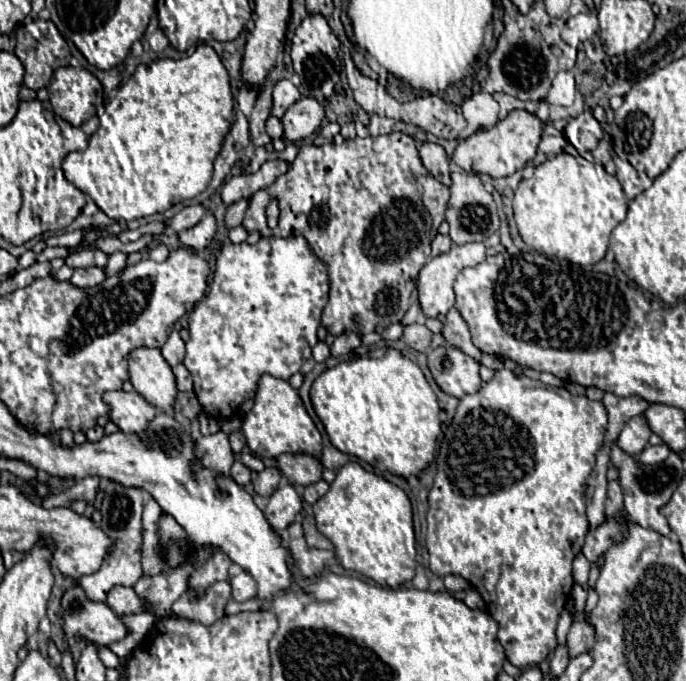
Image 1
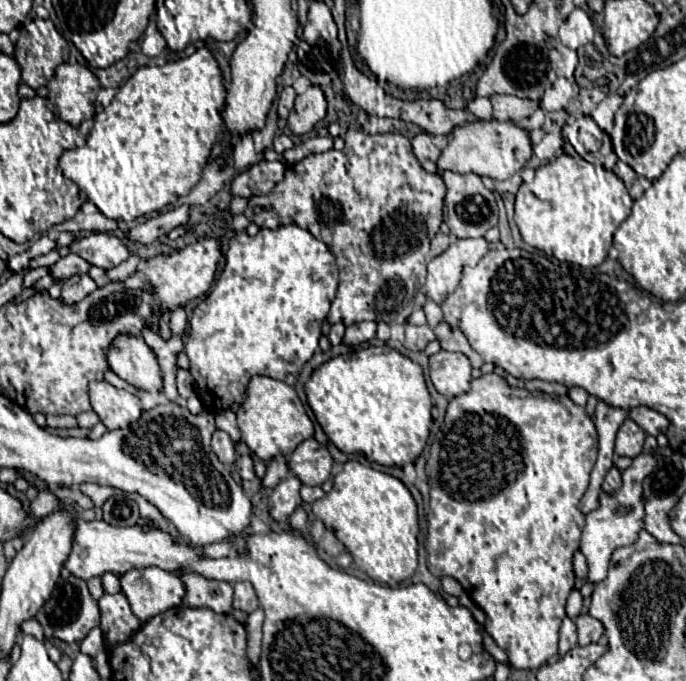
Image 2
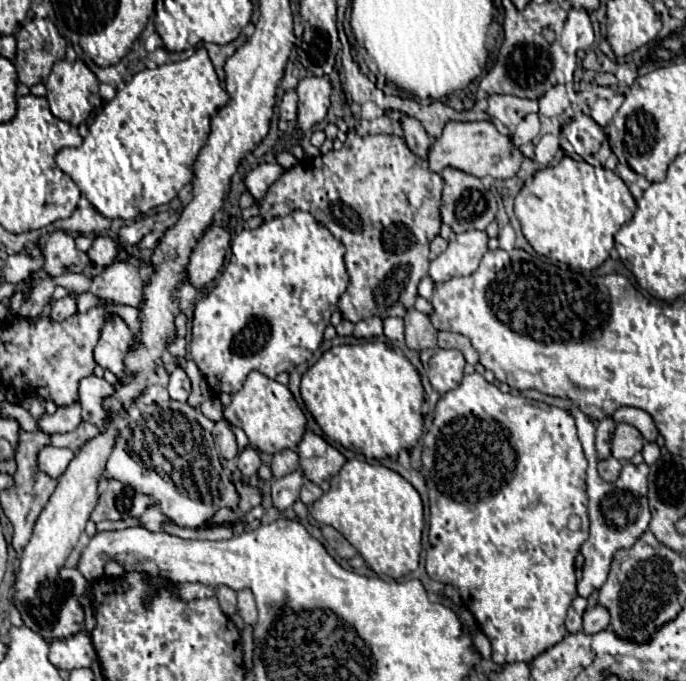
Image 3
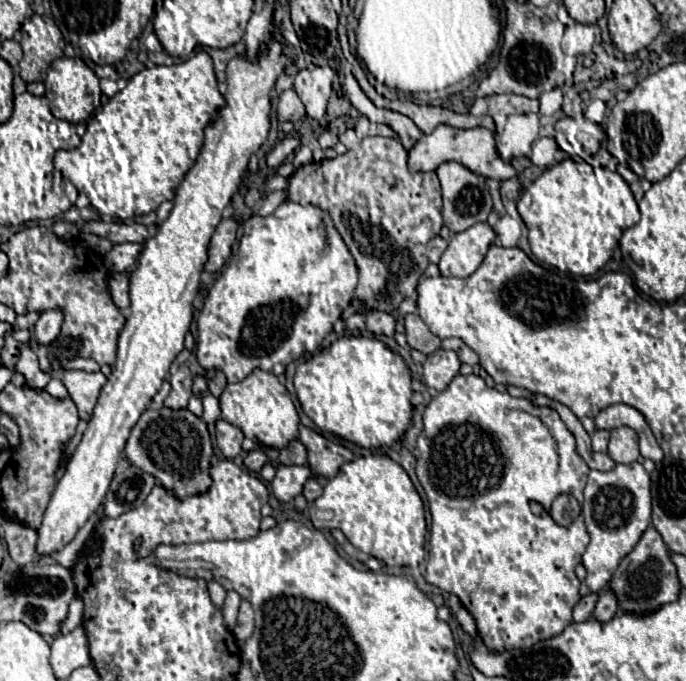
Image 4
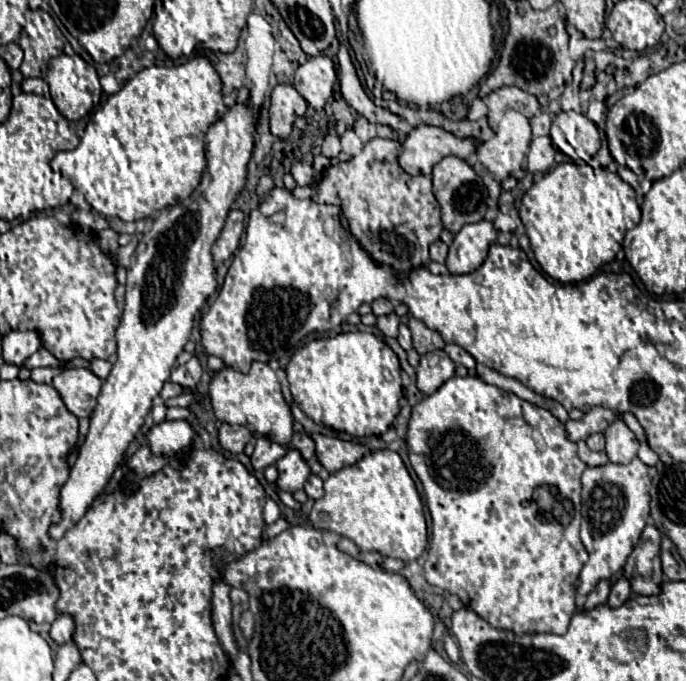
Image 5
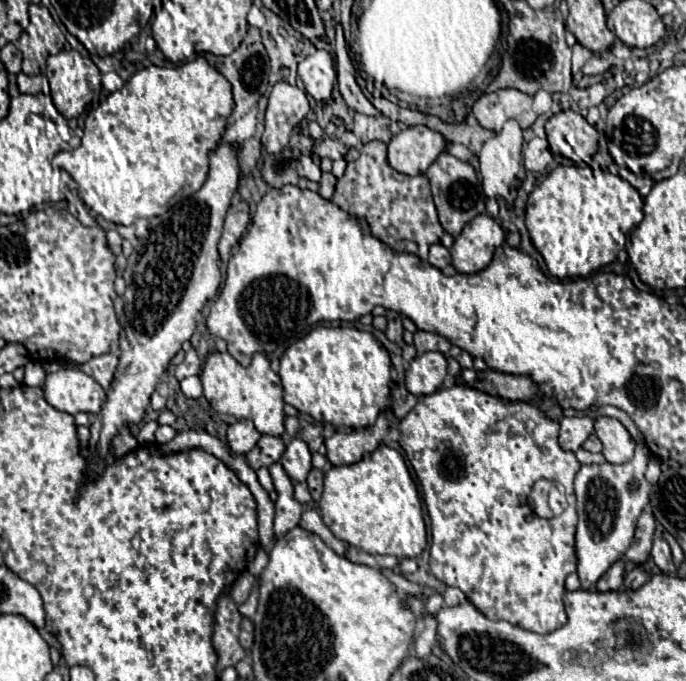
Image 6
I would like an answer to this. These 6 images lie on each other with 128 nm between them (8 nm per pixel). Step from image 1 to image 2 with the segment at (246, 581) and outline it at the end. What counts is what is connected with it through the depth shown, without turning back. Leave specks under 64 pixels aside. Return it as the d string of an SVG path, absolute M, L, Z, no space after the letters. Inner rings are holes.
M236 582L234 584L234 608L244 610L244 612L250 614L258 606L260 606L260 602L258 602L258 596L256 596L252 584L248 584L248 582Z

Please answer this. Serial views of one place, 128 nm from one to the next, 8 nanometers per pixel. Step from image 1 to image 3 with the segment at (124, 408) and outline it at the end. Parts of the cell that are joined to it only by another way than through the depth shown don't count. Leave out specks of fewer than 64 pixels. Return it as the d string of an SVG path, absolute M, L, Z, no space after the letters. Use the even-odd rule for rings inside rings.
M88 376L80 382L80 406L82 418L98 428L104 428L108 422L108 410L104 408L104 398L112 396L114 386L108 384L104 378Z

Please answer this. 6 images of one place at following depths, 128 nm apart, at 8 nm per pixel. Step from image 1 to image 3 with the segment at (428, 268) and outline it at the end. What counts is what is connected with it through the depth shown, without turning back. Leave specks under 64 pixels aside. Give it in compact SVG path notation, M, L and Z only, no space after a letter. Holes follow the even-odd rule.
M480 230L462 232L448 244L448 248L430 262L430 278L446 282L454 276L472 274L488 250L488 236Z

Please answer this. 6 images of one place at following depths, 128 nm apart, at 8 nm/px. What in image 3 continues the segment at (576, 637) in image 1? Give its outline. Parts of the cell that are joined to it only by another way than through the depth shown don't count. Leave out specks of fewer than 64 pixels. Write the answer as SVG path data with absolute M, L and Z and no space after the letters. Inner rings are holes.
M594 606L590 610L584 612L584 618L582 618L582 632L602 632L604 628L610 626L610 616L608 616L608 610L602 608L602 606Z

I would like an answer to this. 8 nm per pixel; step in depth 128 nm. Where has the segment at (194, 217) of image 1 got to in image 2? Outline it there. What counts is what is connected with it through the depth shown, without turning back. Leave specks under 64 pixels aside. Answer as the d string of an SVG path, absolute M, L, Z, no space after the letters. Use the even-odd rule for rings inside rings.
M184 204L176 210L168 210L168 212L162 212L150 220L146 220L144 224L136 226L130 230L130 238L132 240L138 240L142 244L152 244L154 240L158 240L160 236L166 236L170 230L186 224L190 218L190 206Z

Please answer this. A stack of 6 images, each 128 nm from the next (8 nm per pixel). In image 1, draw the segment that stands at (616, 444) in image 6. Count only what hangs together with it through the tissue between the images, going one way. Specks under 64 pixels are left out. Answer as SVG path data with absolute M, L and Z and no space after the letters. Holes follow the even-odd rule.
M634 416L622 428L622 432L618 436L618 446L624 452L636 456L636 454L640 454L646 448L650 434L652 434L652 430L648 428L648 422L644 420L644 416Z

